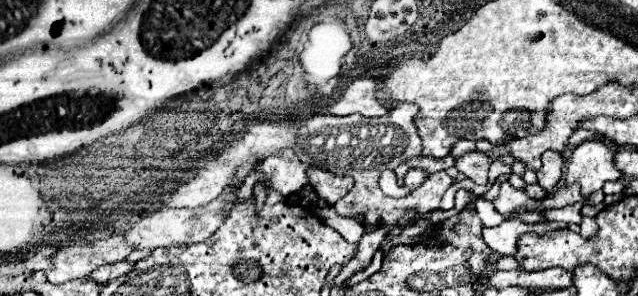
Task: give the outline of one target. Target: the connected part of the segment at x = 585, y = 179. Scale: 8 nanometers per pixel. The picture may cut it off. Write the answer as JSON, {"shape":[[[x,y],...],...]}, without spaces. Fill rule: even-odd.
{"shape":[[[586,140],[572,152],[566,184],[578,182],[584,198],[594,190],[600,190],[606,180],[620,178],[622,172],[614,166],[614,150],[610,150],[602,140]]]}

